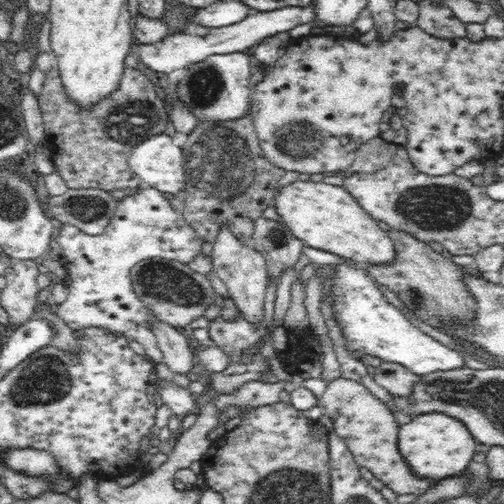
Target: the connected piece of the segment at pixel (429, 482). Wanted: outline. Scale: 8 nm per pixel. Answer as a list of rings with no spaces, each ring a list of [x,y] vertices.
[[[343,377],[327,381],[319,404],[323,406],[322,411],[332,419],[334,432],[352,451],[356,464],[368,468],[373,476],[397,495],[415,494],[418,497],[438,482],[433,478],[420,478],[410,470],[398,448],[400,428],[392,411],[361,383]]]

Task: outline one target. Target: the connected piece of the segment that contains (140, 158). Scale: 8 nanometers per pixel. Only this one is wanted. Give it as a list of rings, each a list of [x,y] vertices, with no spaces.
[[[168,135],[150,136],[134,146],[129,164],[142,185],[152,187],[167,196],[175,196],[186,186],[183,149],[178,148]]]

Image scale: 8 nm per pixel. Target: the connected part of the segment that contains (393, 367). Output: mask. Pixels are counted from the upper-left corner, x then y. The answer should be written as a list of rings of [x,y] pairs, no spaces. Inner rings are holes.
[[[394,362],[380,363],[371,376],[382,388],[386,388],[391,396],[410,396],[414,384],[420,380],[409,368]]]

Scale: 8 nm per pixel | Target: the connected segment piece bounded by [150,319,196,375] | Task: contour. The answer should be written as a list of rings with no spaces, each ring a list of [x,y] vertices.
[[[154,320],[152,331],[156,335],[158,348],[163,354],[163,363],[175,374],[188,374],[196,364],[192,346],[180,330],[160,320]]]

